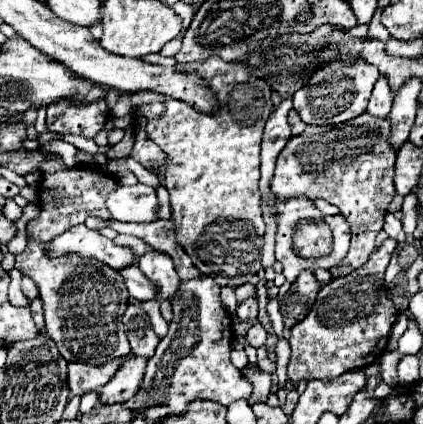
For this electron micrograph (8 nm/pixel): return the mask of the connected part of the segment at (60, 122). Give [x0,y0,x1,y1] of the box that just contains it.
[46,101,106,139]

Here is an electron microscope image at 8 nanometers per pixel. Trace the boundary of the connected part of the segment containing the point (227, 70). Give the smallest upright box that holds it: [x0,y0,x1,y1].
[146,57,274,287]

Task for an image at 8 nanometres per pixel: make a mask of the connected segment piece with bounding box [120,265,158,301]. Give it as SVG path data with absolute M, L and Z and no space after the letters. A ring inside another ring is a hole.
M130 265L130 269L120 269L122 279L126 281L126 287L130 295L138 301L150 301L156 299L156 287L142 275L142 271L136 265Z

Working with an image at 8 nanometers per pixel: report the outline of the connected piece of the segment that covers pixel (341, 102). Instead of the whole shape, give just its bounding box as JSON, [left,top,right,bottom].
[294,59,380,125]

